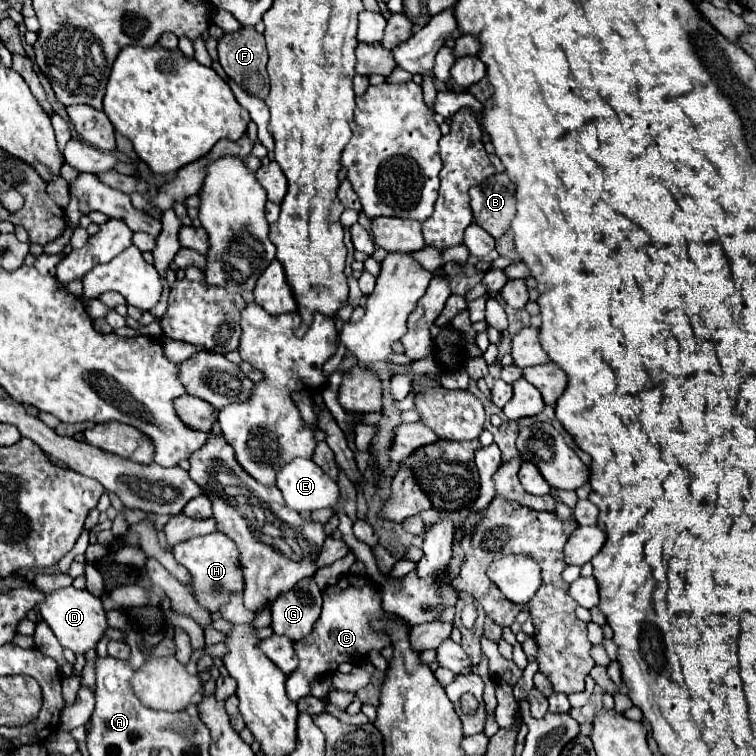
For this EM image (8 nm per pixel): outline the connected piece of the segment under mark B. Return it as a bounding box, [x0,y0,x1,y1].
[470,172,516,238]

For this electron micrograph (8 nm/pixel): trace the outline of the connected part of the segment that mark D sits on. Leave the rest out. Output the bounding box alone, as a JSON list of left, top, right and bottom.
[38,586,108,654]

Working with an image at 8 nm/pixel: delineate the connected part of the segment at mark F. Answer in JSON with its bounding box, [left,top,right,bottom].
[218,26,268,100]

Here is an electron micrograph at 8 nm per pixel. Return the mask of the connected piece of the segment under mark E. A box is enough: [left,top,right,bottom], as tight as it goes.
[276,458,340,512]

